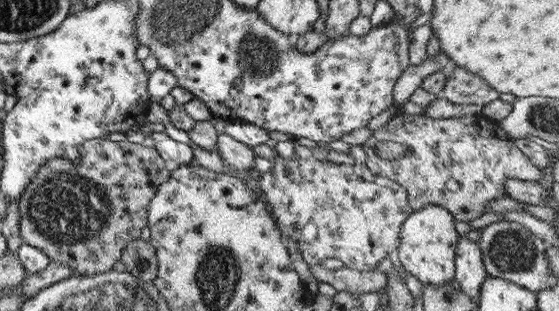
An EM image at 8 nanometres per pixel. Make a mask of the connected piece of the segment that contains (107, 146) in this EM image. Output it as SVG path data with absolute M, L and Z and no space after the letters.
M103 137L86 140L78 145L79 162L71 162L67 160L65 156L59 156L49 160L36 174L33 176L32 183L23 190L20 195L18 212L19 212L19 235L25 244L31 245L35 248L39 248L45 253L48 260L53 262L65 264L67 268L73 270L72 274L77 276L93 276L93 274L107 272L111 270L111 266L117 262L123 247L133 239L137 239L140 236L140 230L146 226L146 212L148 209L149 200L153 197L155 190L165 180L169 179L170 172L165 167L165 162L161 160L159 154L155 149L141 144L131 143L126 140L121 142L111 141L104 139Z

